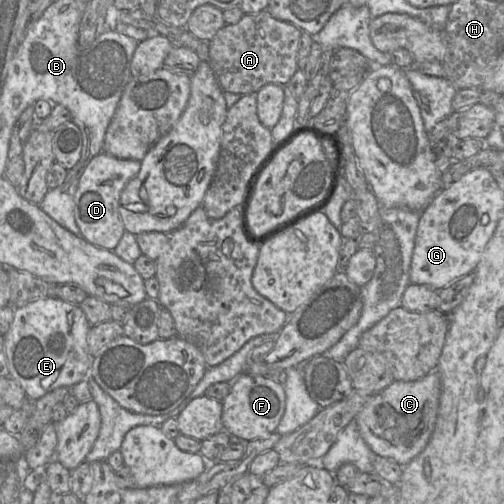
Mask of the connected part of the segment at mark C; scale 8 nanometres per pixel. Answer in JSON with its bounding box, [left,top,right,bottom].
[354,371,441,467]

